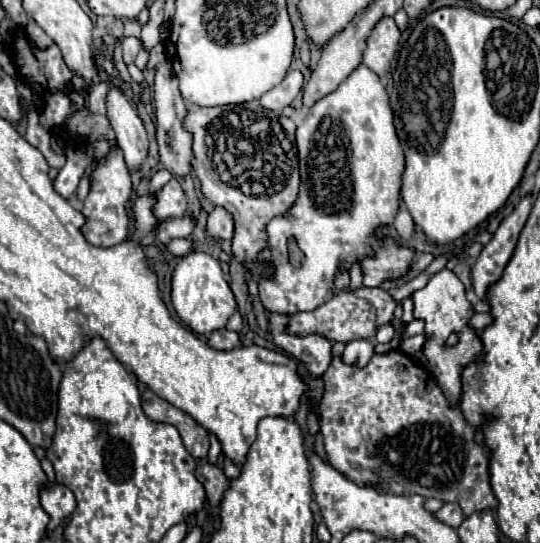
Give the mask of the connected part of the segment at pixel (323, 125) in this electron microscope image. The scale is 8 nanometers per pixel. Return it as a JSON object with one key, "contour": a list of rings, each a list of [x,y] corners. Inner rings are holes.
{"contour":[[[363,63],[329,95],[319,99],[303,123],[297,127],[297,149],[299,149],[299,167],[301,167],[301,191],[295,205],[287,211],[285,217],[275,217],[267,225],[269,245],[261,253],[263,261],[275,263],[275,275],[269,281],[261,281],[259,295],[261,303],[269,311],[277,313],[297,313],[311,311],[319,307],[333,287],[337,267],[351,267],[351,261],[361,261],[365,255],[373,253],[369,235],[379,225],[393,223],[399,207],[399,191],[401,191],[401,175],[405,169],[403,149],[395,133],[393,111],[389,105],[389,97],[379,77],[365,67]],[[295,237],[301,251],[305,253],[305,261],[301,267],[293,267],[287,261],[287,241]]]}

